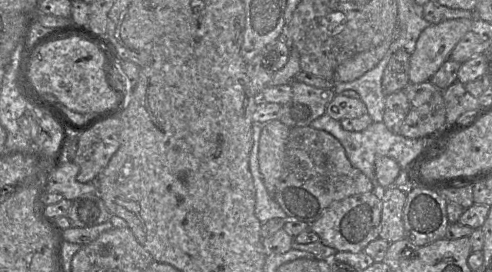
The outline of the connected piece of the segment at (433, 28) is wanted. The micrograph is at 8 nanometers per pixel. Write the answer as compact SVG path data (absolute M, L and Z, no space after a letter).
M473 19L445 20L431 24L419 35L410 57L409 82L429 81L462 37L473 29Z

